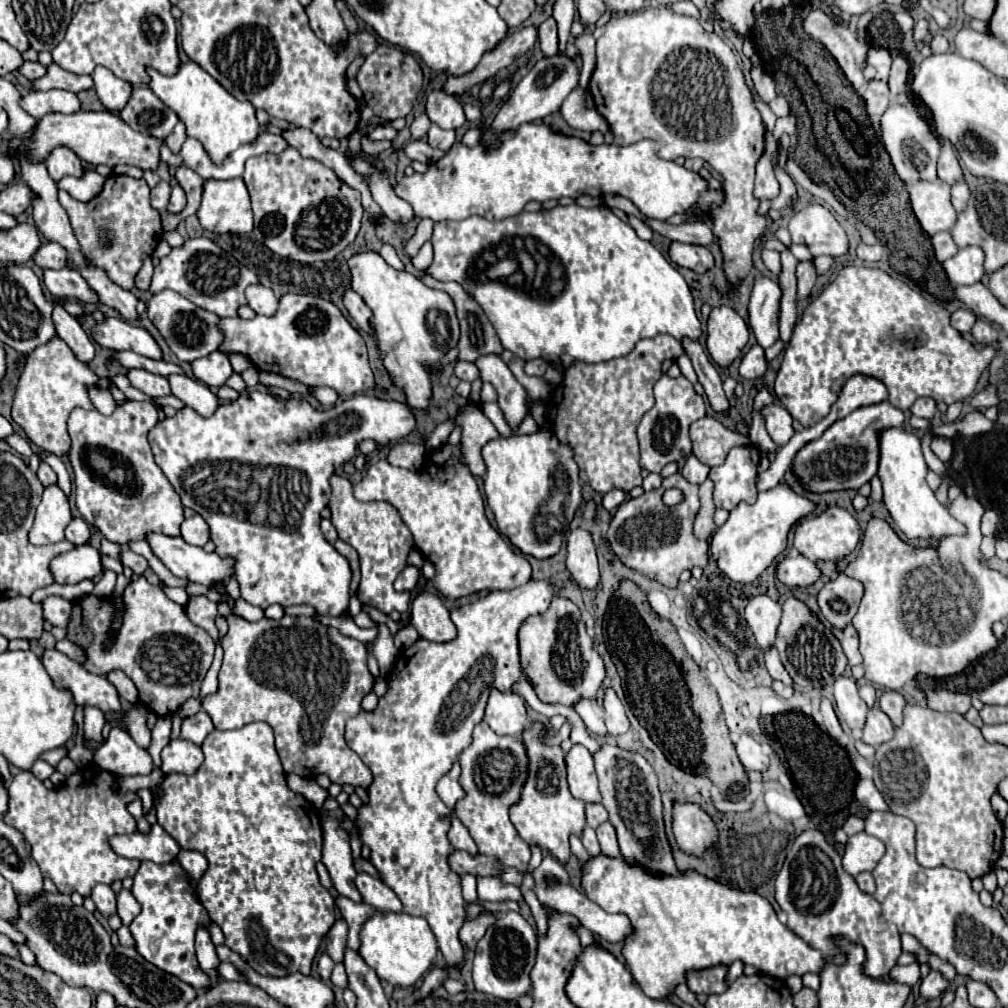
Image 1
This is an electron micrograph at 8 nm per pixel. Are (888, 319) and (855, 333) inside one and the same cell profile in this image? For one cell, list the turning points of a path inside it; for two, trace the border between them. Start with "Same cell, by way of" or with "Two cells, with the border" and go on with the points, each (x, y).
Same cell, by way of (868, 323)

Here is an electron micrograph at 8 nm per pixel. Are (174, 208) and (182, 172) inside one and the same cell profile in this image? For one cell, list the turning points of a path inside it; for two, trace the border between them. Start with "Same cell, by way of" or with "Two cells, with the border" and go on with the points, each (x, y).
Two cells, with the border (175, 183), (181, 186), (181, 188), (183, 188), (186, 194), (187, 205), (186, 208), (182, 211), (182, 214)

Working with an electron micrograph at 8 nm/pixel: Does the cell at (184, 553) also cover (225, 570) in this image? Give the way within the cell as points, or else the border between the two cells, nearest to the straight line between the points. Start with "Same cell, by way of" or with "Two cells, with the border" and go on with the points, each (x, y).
Same cell, by way of (205, 562)

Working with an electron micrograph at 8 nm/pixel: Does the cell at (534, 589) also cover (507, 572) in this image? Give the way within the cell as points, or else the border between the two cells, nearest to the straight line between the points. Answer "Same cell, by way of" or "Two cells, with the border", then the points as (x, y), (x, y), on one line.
Two cells, with the border (485, 593), (488, 591), (495, 590), (511, 590), (511, 588), (523, 586), (523, 584), (527, 584), (529, 580), (532, 580)

